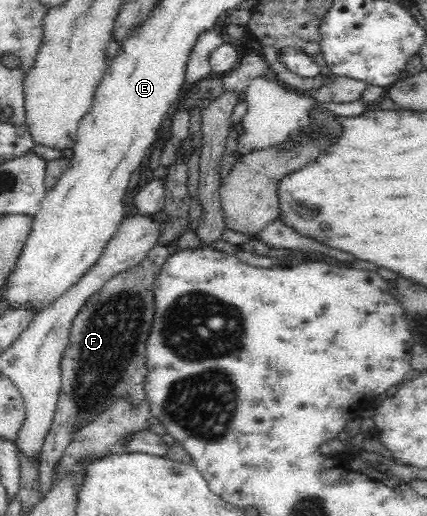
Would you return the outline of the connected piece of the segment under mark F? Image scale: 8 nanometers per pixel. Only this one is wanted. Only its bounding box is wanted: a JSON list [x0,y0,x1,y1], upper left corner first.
[39,246,171,496]

